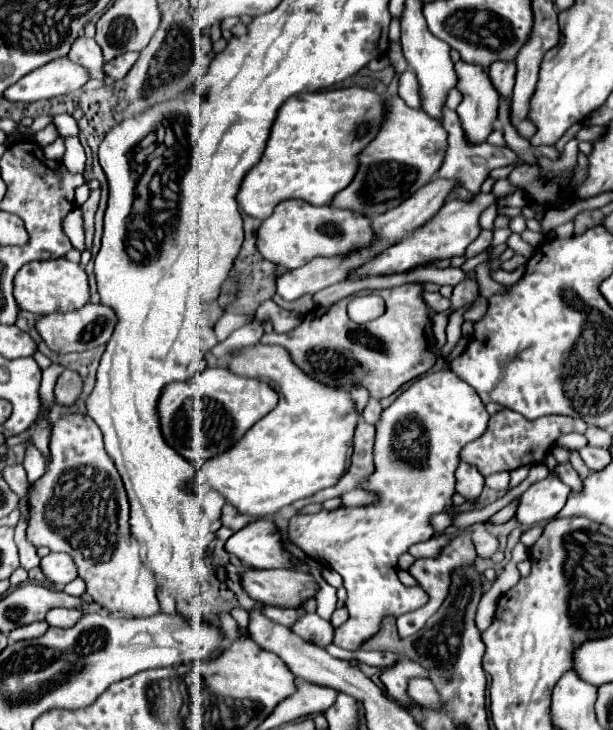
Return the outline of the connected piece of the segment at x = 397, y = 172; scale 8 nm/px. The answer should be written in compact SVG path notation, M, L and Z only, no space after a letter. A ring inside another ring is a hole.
M387 98L387 116L385 116L383 128L379 130L377 138L361 152L359 172L353 178L353 182L345 190L341 190L333 198L331 204L337 208L349 208L355 212L363 212L367 216L383 214L383 212L399 206L403 200L407 200L407 196L413 196L419 188L423 188L427 182L431 182L431 178L443 164L445 152L447 152L447 130L443 128L441 120L427 116L427 112L423 112L423 110L409 108L401 98Z

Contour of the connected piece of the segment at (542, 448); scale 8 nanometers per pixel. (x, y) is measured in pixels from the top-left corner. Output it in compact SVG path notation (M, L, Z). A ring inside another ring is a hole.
M505 408L503 412L497 412L491 416L489 428L481 438L469 442L461 450L461 460L477 466L483 476L491 476L491 474L503 472L503 470L511 472L511 470L525 466L525 464L543 462L547 452L553 448L553 442L561 434L583 432L583 426L587 426L583 420L571 418L571 416L543 416L537 420L525 420L521 414Z

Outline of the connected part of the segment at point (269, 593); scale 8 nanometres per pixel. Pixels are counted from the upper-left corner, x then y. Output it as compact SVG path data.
M249 570L243 574L243 586L249 592L251 598L255 598L261 604L271 604L271 606L281 606L281 608L297 608L309 598L315 598L319 584L311 574L297 572L297 570Z

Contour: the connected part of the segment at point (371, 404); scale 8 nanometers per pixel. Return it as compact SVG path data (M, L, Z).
M369 398L369 402L367 402L367 406L365 406L365 410L363 410L363 420L365 422L371 422L371 424L375 424L377 420L379 420L379 416L381 416L381 404L379 404L379 400L375 400L375 398Z

